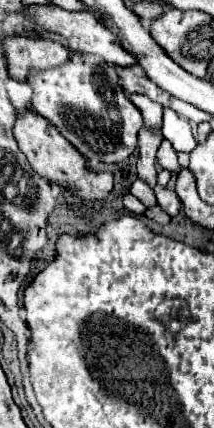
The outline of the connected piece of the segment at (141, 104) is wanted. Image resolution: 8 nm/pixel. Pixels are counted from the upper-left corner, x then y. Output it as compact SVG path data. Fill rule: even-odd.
M134 94L130 96L132 104L136 104L136 108L142 112L144 116L144 126L146 128L160 128L162 126L162 106L148 100L146 96L140 96L140 94Z

